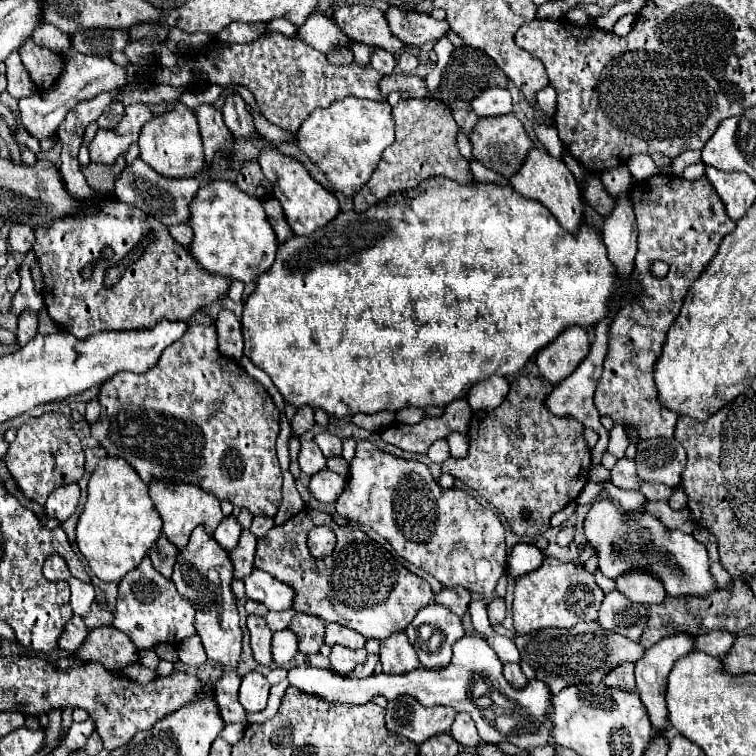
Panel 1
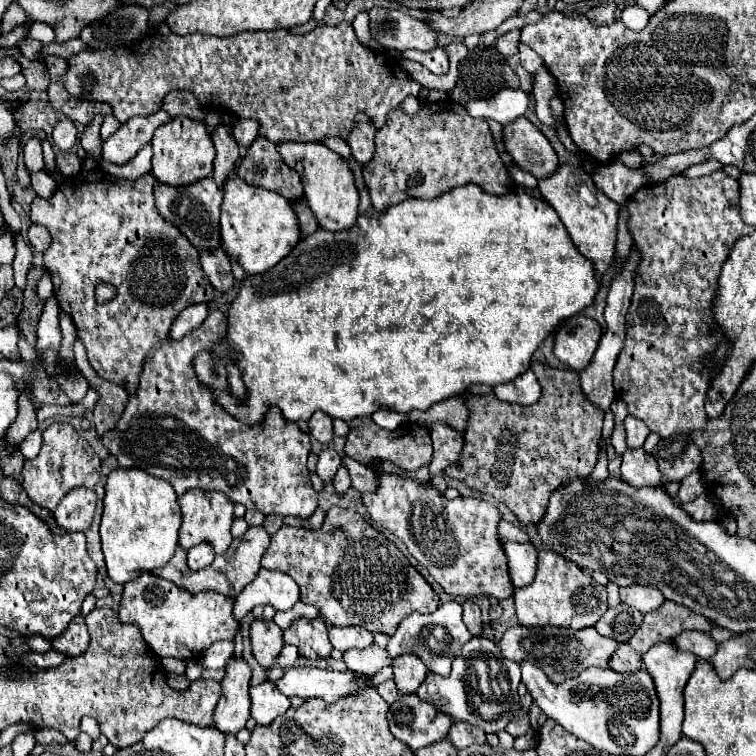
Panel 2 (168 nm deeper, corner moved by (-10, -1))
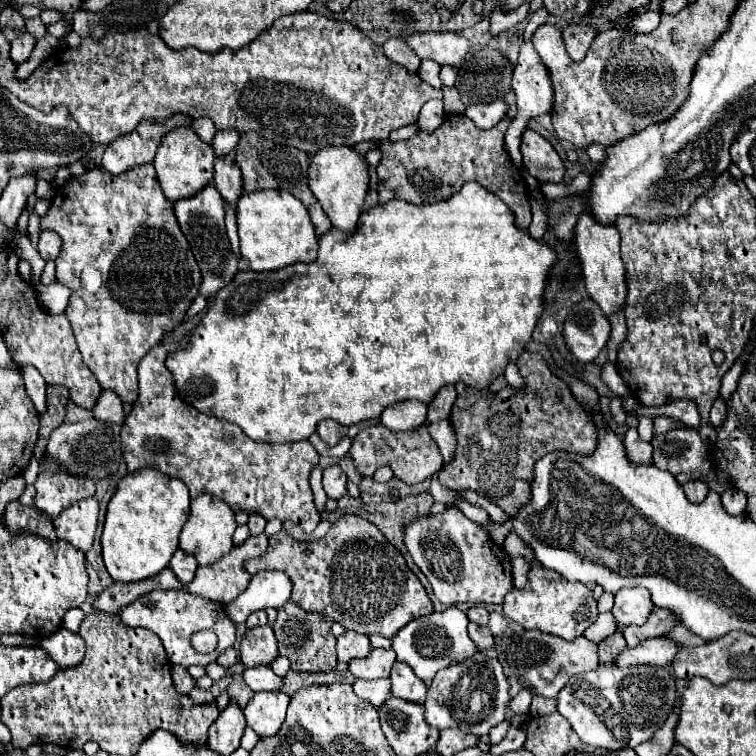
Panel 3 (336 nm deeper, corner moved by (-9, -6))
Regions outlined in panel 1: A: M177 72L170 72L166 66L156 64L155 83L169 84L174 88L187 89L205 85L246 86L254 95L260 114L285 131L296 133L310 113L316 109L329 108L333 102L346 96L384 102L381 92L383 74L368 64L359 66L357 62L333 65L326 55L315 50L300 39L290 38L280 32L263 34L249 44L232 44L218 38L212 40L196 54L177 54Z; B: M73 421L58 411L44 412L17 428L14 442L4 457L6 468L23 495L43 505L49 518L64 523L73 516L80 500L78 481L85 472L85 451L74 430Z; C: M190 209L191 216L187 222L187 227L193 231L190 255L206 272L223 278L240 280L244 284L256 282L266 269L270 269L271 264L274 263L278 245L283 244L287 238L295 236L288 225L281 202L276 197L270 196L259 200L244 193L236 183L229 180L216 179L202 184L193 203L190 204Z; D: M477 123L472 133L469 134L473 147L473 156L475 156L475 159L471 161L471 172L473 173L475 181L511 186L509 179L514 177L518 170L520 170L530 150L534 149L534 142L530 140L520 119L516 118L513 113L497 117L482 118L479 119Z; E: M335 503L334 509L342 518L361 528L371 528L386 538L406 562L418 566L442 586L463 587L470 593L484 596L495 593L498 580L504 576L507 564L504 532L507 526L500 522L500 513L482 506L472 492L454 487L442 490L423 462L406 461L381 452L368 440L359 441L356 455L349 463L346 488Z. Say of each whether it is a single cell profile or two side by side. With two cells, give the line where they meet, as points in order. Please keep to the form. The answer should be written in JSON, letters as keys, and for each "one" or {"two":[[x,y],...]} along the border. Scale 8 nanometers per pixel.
{"A":"one","B":{"two":[[76,483],[65,483],[56,487],[47,496],[43,505]]},"C":{"two":[[263,200],[263,210],[279,243]]},"D":{"two":[[475,159],[492,169],[508,179]]},"E":"one"}

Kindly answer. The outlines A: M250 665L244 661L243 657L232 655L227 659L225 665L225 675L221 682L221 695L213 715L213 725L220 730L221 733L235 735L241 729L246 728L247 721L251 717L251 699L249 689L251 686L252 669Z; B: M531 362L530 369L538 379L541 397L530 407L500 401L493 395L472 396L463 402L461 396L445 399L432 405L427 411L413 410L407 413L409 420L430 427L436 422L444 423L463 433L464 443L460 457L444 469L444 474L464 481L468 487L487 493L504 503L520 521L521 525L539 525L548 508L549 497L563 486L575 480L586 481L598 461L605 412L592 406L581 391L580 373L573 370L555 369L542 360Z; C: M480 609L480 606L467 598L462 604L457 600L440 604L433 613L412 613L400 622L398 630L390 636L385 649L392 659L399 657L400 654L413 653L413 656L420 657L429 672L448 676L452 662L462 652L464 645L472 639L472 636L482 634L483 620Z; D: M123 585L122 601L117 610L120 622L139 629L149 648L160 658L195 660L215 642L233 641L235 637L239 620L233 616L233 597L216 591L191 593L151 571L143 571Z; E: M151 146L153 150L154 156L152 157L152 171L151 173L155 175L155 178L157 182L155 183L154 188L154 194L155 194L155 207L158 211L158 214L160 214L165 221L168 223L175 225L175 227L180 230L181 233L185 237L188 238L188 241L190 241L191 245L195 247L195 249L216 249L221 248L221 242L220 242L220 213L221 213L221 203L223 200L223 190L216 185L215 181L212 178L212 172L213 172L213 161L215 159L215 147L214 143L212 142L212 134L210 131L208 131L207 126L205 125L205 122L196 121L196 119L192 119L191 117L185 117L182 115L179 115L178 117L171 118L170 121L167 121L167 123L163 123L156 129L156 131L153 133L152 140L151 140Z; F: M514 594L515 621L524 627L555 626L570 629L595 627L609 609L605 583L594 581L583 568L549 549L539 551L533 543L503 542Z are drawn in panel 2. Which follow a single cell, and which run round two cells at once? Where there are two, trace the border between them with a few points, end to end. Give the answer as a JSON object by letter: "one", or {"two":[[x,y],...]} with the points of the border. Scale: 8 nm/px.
{"A":"one","B":{"two":[[465,402],[468,415],[463,433]]},"C":{"two":[[462,604],[463,623],[473,635]]},"D":"one","E":{"two":[[210,176],[205,176],[189,184],[175,185],[157,181]]},"F":{"two":[[539,551],[537,568],[533,579],[525,586],[515,590]]}}

